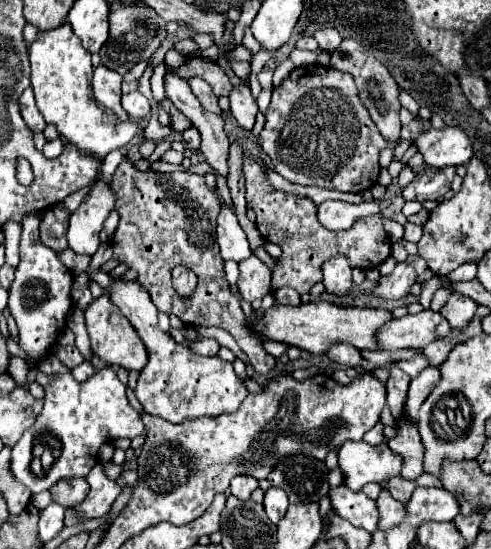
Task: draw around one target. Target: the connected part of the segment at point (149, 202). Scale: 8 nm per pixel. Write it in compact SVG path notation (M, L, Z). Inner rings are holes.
M123 159L113 175L111 189L115 193L115 209L121 217L111 247L121 263L127 263L139 273L137 281L149 291L155 307L163 313L177 315L185 325L215 325L229 331L247 353L255 371L267 375L277 365L277 359L265 353L257 335L251 335L239 299L229 291L219 245L215 243L215 219L221 201L205 185L205 179L189 173L137 171L133 161ZM175 265L185 265L197 275L197 291L189 297L179 295L171 287L171 269Z

